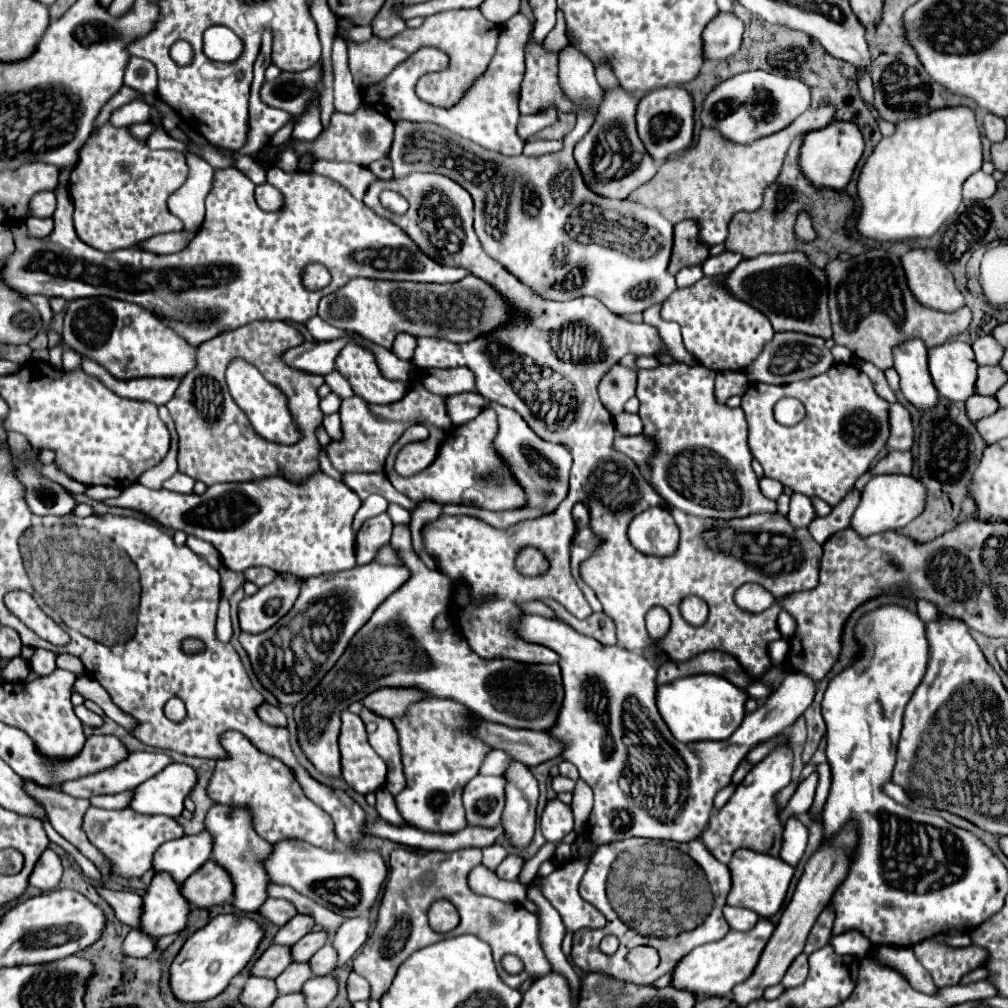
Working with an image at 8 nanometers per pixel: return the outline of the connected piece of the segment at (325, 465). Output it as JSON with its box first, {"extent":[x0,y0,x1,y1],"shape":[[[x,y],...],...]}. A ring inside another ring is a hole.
{"extent":[319,449,343,481],"shape":[[[322,449],[319,456],[320,468],[321,470],[332,476],[334,479],[342,481],[343,474],[337,471],[329,461],[328,457],[326,456],[325,450]]]}

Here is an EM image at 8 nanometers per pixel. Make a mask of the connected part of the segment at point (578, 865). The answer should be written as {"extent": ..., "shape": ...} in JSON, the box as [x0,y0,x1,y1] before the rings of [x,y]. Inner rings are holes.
{"extent":[530,858,606,932],"shape":[[[572,858],[564,864],[560,864],[550,876],[534,878],[530,882],[530,884],[536,884],[542,892],[542,896],[558,910],[558,914],[562,916],[562,922],[568,928],[568,932],[576,932],[578,928],[599,929],[606,922],[604,914],[600,910],[596,910],[592,904],[588,904],[586,900],[582,900],[580,894],[578,894],[578,884],[580,884],[586,868],[588,868],[588,862],[590,862],[590,858]]]}

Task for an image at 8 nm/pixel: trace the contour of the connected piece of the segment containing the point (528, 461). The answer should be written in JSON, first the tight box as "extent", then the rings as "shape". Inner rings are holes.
{"extent":[442,404,572,530],"shape":[[[494,404],[492,408],[496,410],[498,424],[500,424],[494,444],[496,444],[498,452],[502,454],[502,458],[510,464],[516,480],[522,484],[526,498],[528,498],[528,504],[524,508],[512,510],[512,512],[488,512],[488,510],[482,510],[482,508],[448,504],[448,506],[442,508],[442,514],[446,514],[446,516],[474,516],[478,520],[484,520],[492,528],[506,530],[506,528],[510,528],[518,522],[538,518],[538,516],[546,516],[546,514],[550,514],[558,508],[558,504],[566,498],[566,492],[568,492],[568,474],[570,474],[570,466],[572,466],[572,456],[560,444],[552,444],[552,442],[546,442],[540,436],[536,436],[518,412],[514,412],[506,406],[500,406],[500,404]]]}

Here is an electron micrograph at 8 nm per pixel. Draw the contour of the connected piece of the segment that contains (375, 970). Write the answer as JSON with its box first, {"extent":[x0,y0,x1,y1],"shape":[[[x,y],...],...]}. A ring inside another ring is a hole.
{"extent":[354,846,550,1000],"shape":[[[398,846],[390,854],[390,876],[386,882],[386,890],[380,904],[378,924],[374,928],[374,934],[364,944],[360,956],[354,958],[354,972],[364,976],[370,982],[372,998],[380,1000],[382,994],[390,988],[400,964],[414,954],[420,948],[426,948],[434,942],[440,942],[444,938],[454,938],[460,934],[472,934],[492,946],[494,964],[498,968],[500,978],[514,990],[522,986],[522,982],[528,976],[544,976],[548,974],[550,962],[540,946],[538,932],[540,932],[540,918],[538,914],[528,912],[522,904],[514,902],[500,902],[488,896],[478,896],[468,886],[468,874],[474,866],[482,862],[482,850],[480,848],[466,848],[456,852],[418,852],[412,848]],[[436,900],[448,900],[456,906],[460,914],[460,924],[456,930],[448,934],[438,934],[428,926],[428,908]],[[514,954],[524,962],[524,972],[520,974],[508,974],[502,968],[502,956]]]}

